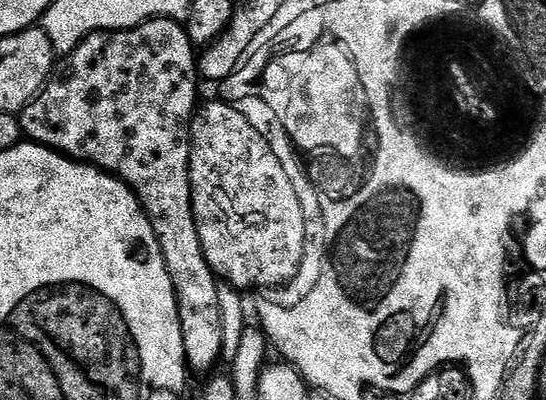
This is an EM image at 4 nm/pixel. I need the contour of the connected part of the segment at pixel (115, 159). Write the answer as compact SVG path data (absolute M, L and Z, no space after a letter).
M150 18L148 22L140 22L132 26L130 30L110 30L89 34L76 46L75 49L60 63L59 69L50 77L49 81L41 87L37 97L27 103L25 109L20 111L19 121L21 133L28 141L37 143L38 146L47 146L58 154L74 159L78 162L95 166L104 170L106 174L112 174L114 178L125 182L133 189L133 195L141 202L146 216L151 220L151 228L155 232L155 240L159 240L159 248L163 252L163 260L167 272L171 276L173 291L177 297L177 311L179 312L179 324L183 332L183 348L185 349L185 364L190 371L197 374L208 375L216 362L222 361L221 345L223 344L223 330L219 324L219 279L207 264L203 244L199 240L199 232L193 215L193 193L191 192L191 180L189 179L189 128L193 124L193 115L199 109L197 102L197 82L199 83L199 54L193 42L187 36L184 25L180 21L171 18Z

